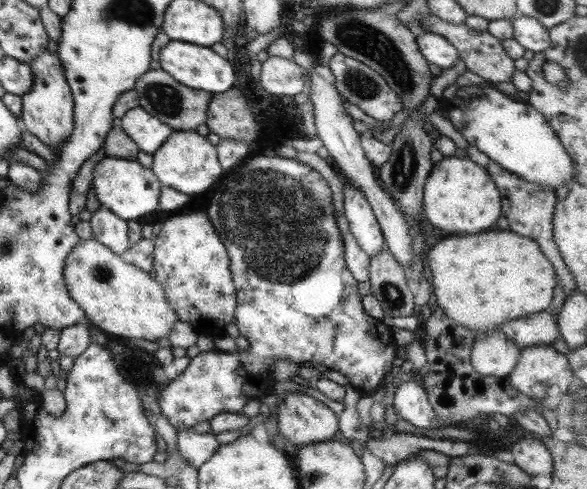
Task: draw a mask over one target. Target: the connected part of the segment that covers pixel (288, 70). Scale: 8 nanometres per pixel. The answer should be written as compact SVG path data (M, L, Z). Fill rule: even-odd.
M268 56L262 62L259 83L271 95L300 97L304 87L300 68L294 59Z

